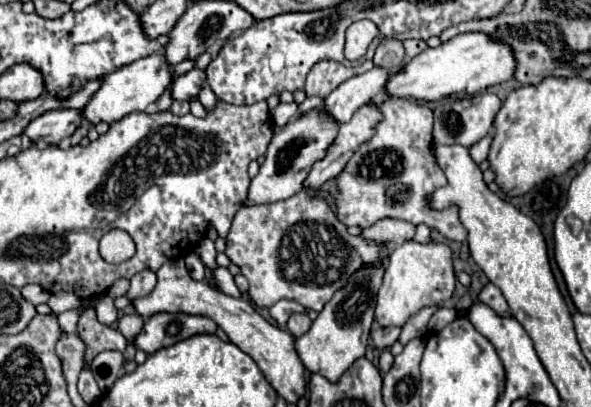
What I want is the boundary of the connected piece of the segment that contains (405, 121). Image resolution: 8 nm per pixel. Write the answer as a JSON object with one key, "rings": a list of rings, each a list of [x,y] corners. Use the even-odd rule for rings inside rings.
{"rings":[[[390,99],[382,105],[384,119],[376,135],[362,143],[344,171],[338,175],[336,215],[344,225],[370,227],[380,219],[406,219],[414,225],[424,223],[450,241],[466,241],[468,231],[458,219],[458,209],[428,209],[428,197],[446,183],[444,173],[430,155],[432,145],[432,109],[410,99]]]}

